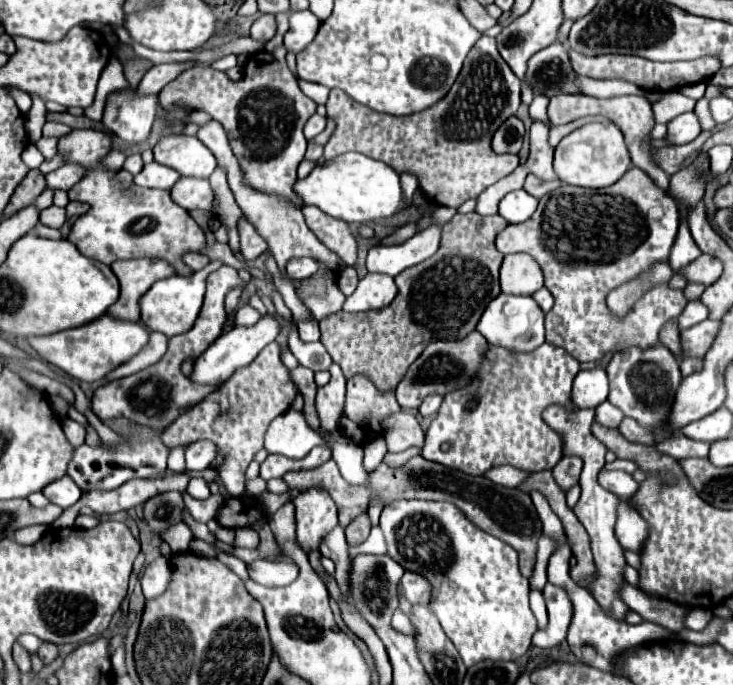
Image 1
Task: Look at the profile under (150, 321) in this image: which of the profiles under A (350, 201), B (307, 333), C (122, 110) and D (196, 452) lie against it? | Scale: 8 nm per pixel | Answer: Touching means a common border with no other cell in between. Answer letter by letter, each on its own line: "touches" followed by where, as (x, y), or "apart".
A: apart
B: apart
C: apart
D: apart

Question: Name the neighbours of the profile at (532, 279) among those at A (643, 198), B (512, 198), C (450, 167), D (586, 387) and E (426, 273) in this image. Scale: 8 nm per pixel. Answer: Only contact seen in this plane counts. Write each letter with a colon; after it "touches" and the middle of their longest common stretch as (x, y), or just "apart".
A: touches (534, 259)
B: apart
C: apart
D: apart
E: touches (499, 273)

